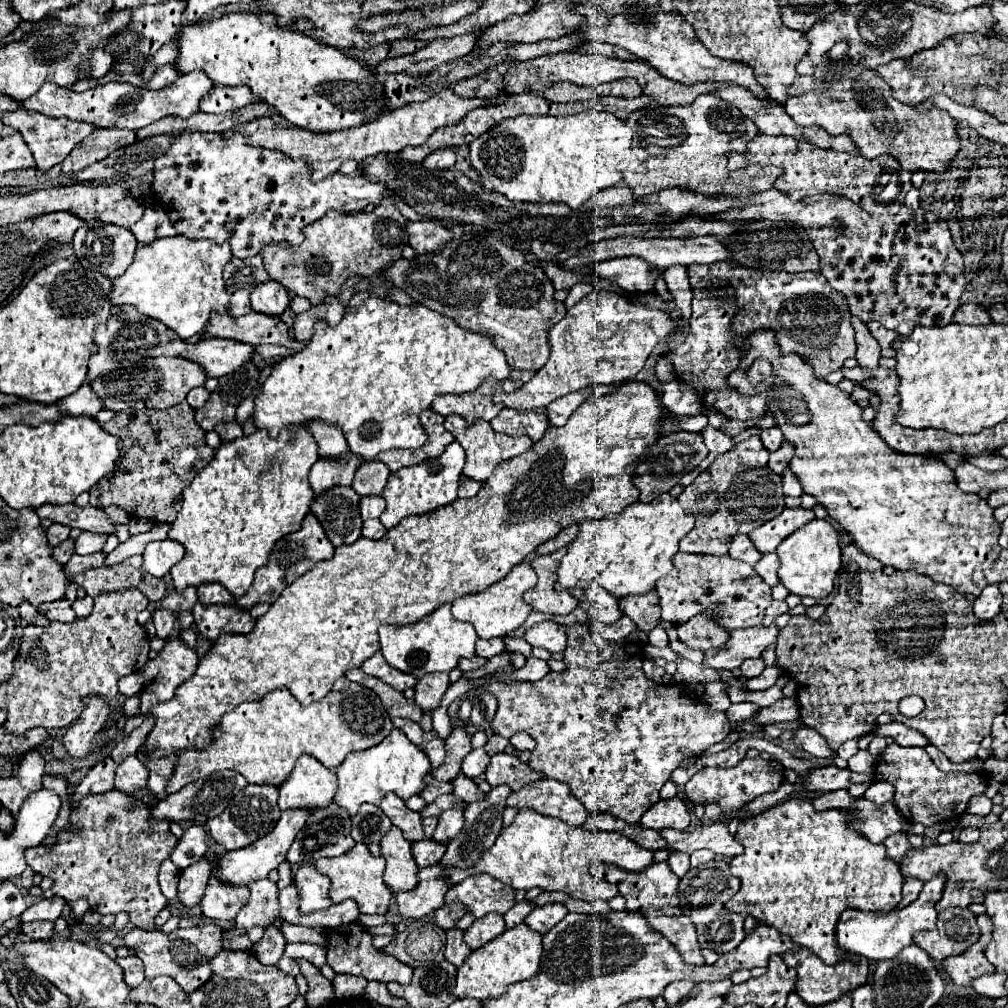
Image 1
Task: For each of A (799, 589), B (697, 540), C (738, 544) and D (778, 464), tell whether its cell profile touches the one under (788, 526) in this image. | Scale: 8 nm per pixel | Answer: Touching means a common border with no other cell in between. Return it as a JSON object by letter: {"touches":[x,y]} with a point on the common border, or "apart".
{"A":{"touches":[794,532]},"B":{"touches":[767,520]},"C":{"touches":[754,544]},"D":"apart"}

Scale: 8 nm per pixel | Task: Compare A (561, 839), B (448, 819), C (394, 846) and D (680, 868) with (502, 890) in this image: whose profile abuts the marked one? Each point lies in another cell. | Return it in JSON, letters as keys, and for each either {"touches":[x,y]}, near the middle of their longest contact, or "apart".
{"A":{"touches":[486,874]},"B":"apart","C":"apart","D":"apart"}

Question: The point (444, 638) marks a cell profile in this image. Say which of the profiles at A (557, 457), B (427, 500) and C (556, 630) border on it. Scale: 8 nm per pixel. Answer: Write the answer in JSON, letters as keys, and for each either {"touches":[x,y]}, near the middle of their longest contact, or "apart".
{"A":{"touches":[407,624]},"B":"apart","C":"apart"}

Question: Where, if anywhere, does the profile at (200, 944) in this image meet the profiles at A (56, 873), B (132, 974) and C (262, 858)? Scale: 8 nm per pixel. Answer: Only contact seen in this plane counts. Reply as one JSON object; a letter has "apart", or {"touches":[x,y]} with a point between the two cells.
{"A":{"touches":[141,928]},"B":{"touches":[141,963]},"C":"apart"}

